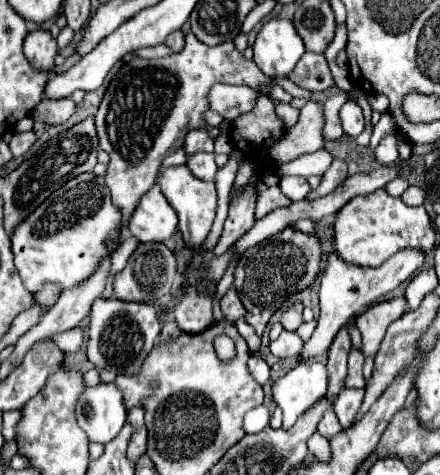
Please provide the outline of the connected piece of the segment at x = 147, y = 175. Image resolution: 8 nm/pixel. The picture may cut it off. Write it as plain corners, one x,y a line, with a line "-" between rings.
193,34
185,36
185,46
179,54
155,60
135,58
123,64
123,68
109,82
95,116
95,128
101,150
105,150
111,158
107,164
105,184
109,186
115,204
123,212
123,228
133,212
133,204
147,188
155,184
163,158
183,146
183,136
189,128
205,130
211,138
219,136
219,128
213,128
203,120
209,106
207,94
215,84
246,85
255,90
259,90
259,84
271,84
271,96
275,100
283,104
293,100
293,96
281,86
269,82
253,60
245,60
233,42
207,46

